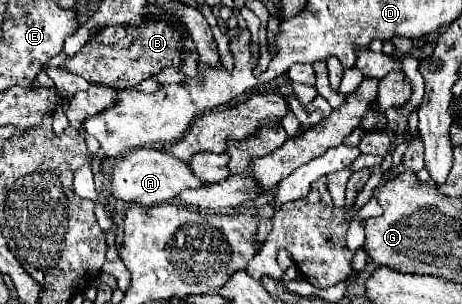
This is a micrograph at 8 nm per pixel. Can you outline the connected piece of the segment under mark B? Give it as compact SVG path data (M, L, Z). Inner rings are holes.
M144 18L138 26L106 26L98 30L90 42L62 66L92 84L104 84L110 88L132 88L134 84L158 74L164 68L180 70L182 66L182 34L176 24L162 18Z

